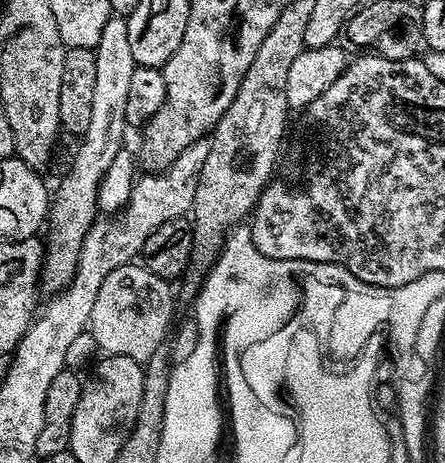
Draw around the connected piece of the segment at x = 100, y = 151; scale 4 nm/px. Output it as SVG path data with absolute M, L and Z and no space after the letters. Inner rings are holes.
M111 16L99 35L99 44L95 48L95 88L91 99L91 121L87 132L80 135L77 155L51 198L47 231L49 238L44 239L45 262L41 266L39 286L42 291L60 292L68 286L75 276L79 264L79 254L87 232L98 221L97 197L99 184L111 160L119 156L126 145L127 95L131 84L131 75L135 73L137 61L131 56L131 43L127 41L127 21L121 16Z

